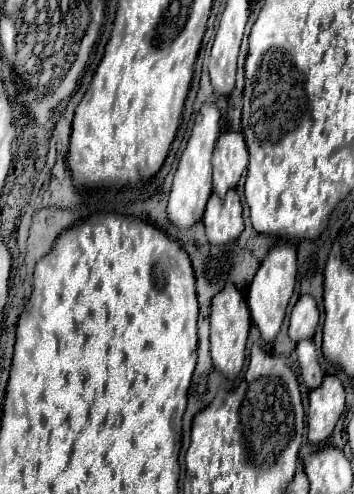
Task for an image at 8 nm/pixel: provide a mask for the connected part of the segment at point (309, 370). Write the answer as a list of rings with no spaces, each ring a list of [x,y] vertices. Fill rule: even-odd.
[[[300,340],[296,346],[296,356],[298,356],[298,366],[300,366],[300,376],[304,380],[304,384],[312,390],[318,388],[322,382],[322,368],[318,364],[318,356],[314,350],[314,342],[312,340]]]

